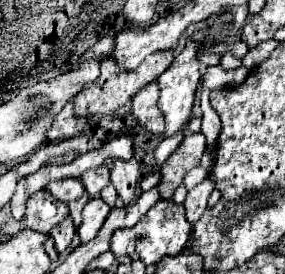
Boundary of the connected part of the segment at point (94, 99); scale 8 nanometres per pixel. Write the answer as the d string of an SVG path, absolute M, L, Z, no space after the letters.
M174 51L154 53L154 55L148 55L136 71L122 71L110 57L102 59L100 77L94 83L86 83L86 87L82 87L82 91L74 97L74 115L76 117L96 117L96 115L114 113L120 105L124 105L128 99L132 99L138 93L138 89L156 81L160 77L160 73L164 73L168 69L172 59L174 59Z

